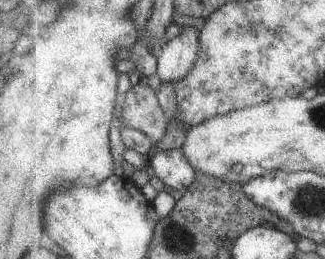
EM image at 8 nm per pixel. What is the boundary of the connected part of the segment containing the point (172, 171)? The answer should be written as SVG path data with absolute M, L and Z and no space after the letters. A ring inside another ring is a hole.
M160 148L160 152L156 153L148 167L164 181L170 190L185 189L187 191L197 177L195 165L190 162L182 148L172 150Z

